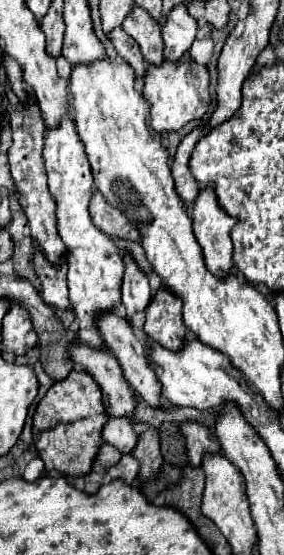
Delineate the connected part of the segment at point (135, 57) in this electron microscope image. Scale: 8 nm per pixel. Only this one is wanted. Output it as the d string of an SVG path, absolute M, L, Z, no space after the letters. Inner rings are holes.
M117 29L117 33L111 33L109 37L111 37L117 53L135 69L137 79L143 79L145 71L147 71L147 63L145 63L143 55L141 55L139 45L133 41L133 37L129 37L127 33L123 33L123 29Z

